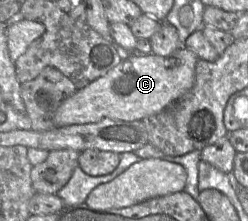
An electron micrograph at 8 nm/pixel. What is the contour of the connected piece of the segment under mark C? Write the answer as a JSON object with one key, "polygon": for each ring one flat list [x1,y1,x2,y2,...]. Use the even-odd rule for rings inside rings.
{"polygon":[[184,47,167,57,153,53,132,54,105,76,65,99,52,115,55,128,95,123,102,119,136,121,156,114,193,87,198,59,195,53]]}

